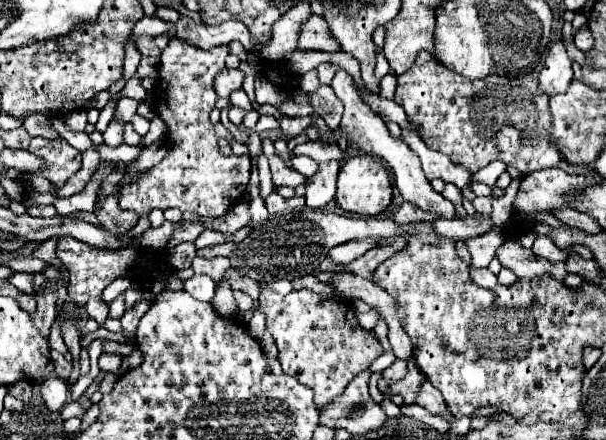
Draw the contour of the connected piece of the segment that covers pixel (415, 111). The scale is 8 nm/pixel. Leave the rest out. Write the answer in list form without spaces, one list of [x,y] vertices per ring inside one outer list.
[[[420,52],[416,62],[408,72],[398,76],[396,98],[408,116],[408,122],[416,126],[422,140],[428,148],[438,150],[452,158],[454,164],[464,166],[470,172],[478,172],[494,160],[502,160],[504,164],[512,164],[522,174],[530,174],[546,168],[564,168],[568,174],[590,174],[588,166],[570,166],[562,160],[556,146],[550,140],[550,112],[548,112],[548,96],[538,90],[538,76],[526,74],[520,78],[498,78],[486,76],[480,80],[462,78],[462,74],[454,74],[454,70],[446,70],[446,66],[438,64],[428,52]]]

